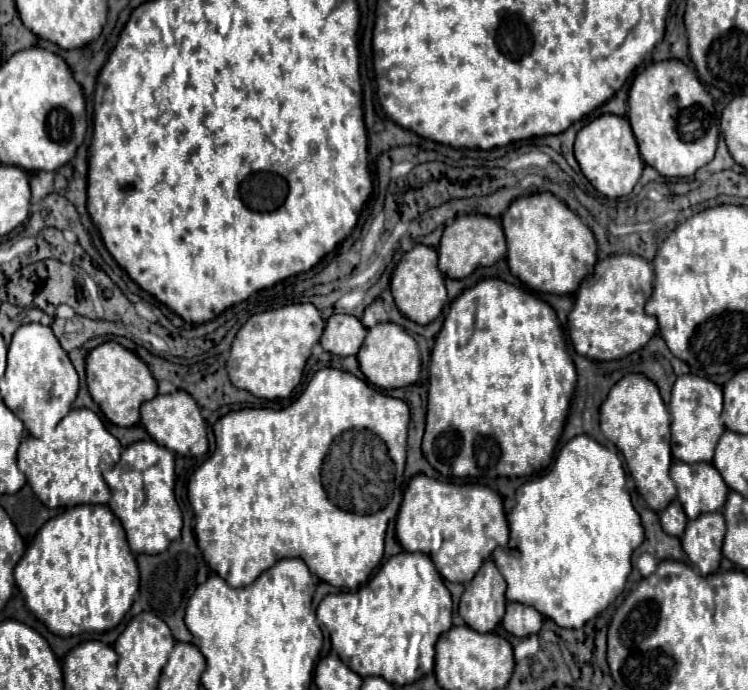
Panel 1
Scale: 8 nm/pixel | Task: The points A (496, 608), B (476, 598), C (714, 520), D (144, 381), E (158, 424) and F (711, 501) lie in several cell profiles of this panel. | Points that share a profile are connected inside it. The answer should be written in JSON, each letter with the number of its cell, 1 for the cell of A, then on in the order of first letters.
{"A":1,"B":1,"C":2,"D":3,"E":4,"F":5}

